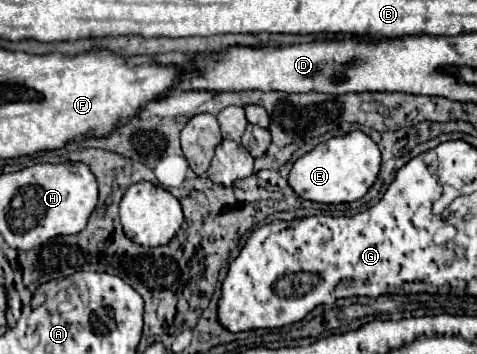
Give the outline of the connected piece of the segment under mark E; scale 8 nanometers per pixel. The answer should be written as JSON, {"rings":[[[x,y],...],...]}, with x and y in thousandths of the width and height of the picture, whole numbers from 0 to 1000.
{"rings":[[[748,364],[723,381],[694,387],[627,444],[610,472],[606,523],[627,556],[660,573],[736,573],[757,562],[786,517],[795,466],[799,427],[790,404]]]}

